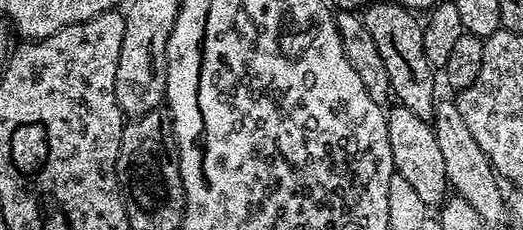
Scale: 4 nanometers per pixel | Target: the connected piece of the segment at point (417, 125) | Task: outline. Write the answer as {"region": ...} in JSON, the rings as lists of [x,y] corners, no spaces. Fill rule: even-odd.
{"region":[[[394,104],[391,110],[385,111],[388,128],[388,144],[392,144],[392,160],[394,172],[404,176],[409,186],[420,195],[420,200],[428,208],[441,207],[448,197],[448,183],[444,156],[440,152],[440,144],[436,144],[434,127],[429,121],[408,112],[408,108]]]}

